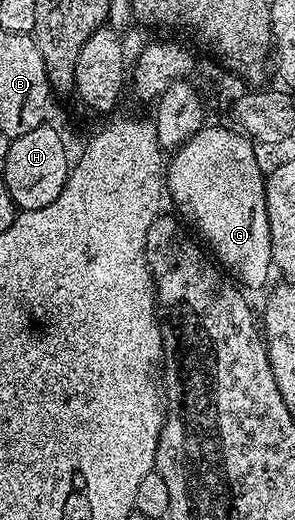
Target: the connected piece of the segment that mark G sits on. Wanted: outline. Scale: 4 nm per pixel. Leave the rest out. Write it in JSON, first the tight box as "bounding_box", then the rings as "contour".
{"bounding_box":[167,125,274,289],"contour":[[[206,125],[196,131],[183,146],[172,152],[170,159],[173,160],[170,163],[168,160],[167,163],[167,195],[177,202],[182,215],[180,218],[200,236],[203,243],[205,238],[204,246],[212,252],[216,262],[222,268],[229,267],[228,274],[242,288],[250,289],[249,287],[263,286],[269,279],[269,271],[274,270],[271,229],[267,221],[267,201],[265,200],[266,176],[263,171],[261,175],[257,155],[253,152],[254,144],[240,130],[232,130]]]}

